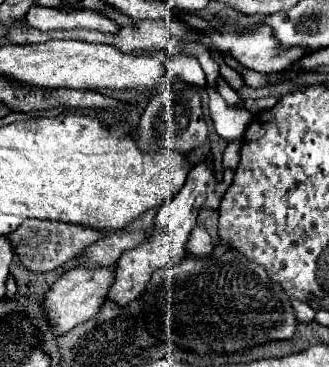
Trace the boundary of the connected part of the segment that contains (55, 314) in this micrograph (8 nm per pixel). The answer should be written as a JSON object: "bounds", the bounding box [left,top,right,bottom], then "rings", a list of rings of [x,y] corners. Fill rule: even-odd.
{"bounds":[44,265,116,335],"rings":[[[116,265],[98,267],[98,269],[76,267],[76,269],[66,271],[50,287],[50,291],[44,295],[44,309],[46,309],[46,315],[48,315],[50,323],[56,327],[56,333],[60,333],[60,335],[68,333],[72,327],[92,319],[98,313],[98,309],[106,301],[106,293],[110,291],[110,285],[114,283],[114,269],[116,269]]]}

